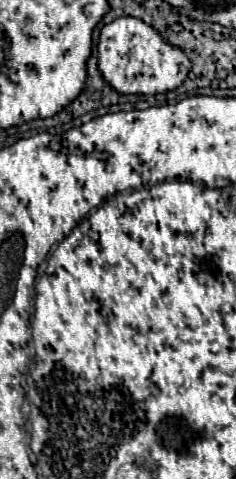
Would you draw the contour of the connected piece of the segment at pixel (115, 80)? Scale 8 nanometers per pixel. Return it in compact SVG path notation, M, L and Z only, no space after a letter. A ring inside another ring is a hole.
M116 18L100 30L98 70L120 94L162 94L178 88L190 72L190 60L180 48L168 46L162 36L138 18Z

